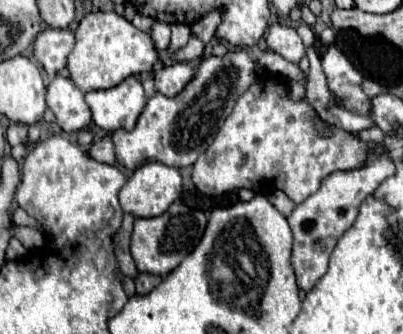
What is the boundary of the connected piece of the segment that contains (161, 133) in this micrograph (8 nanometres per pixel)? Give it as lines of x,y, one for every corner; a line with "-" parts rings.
230,48
226,52
226,56
208,56
200,62
194,78
186,84
186,88
182,92
178,92
176,96
164,96
160,92
156,92
144,112
140,114
136,128
132,132
128,130
116,130
112,134
114,138
114,146
116,146
116,158
118,164
124,166
126,170
136,170
140,166
144,166
146,162
160,162
172,168
184,168
184,166
192,166
196,162
196,158
202,154
202,116
204,116
204,150
212,144
216,132
222,128
224,120
230,116
236,100
240,94
244,94
258,78
258,64
252,60
252,56
244,50
244,48

